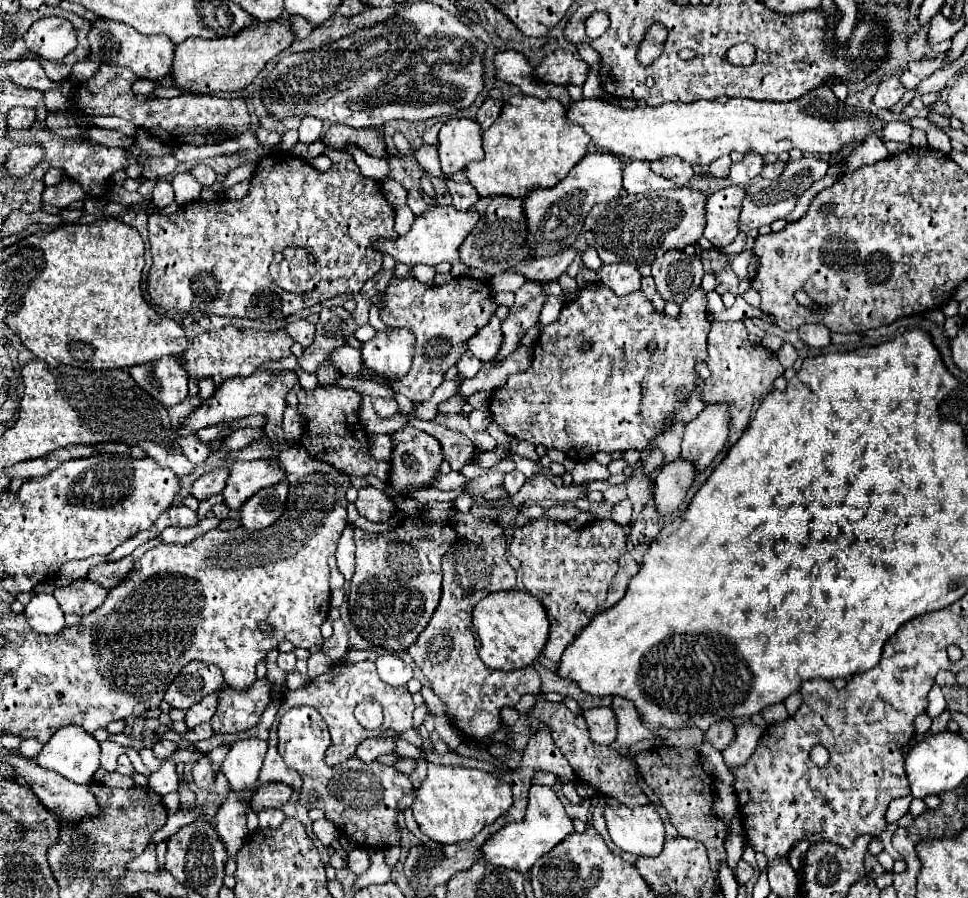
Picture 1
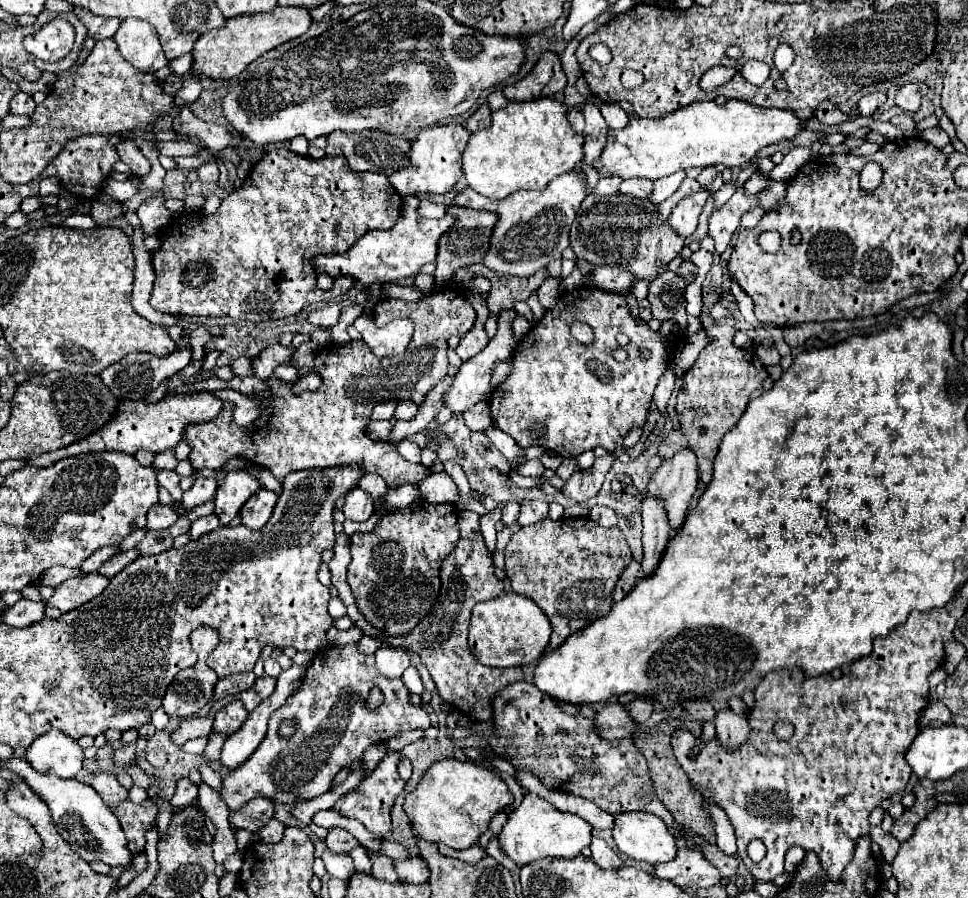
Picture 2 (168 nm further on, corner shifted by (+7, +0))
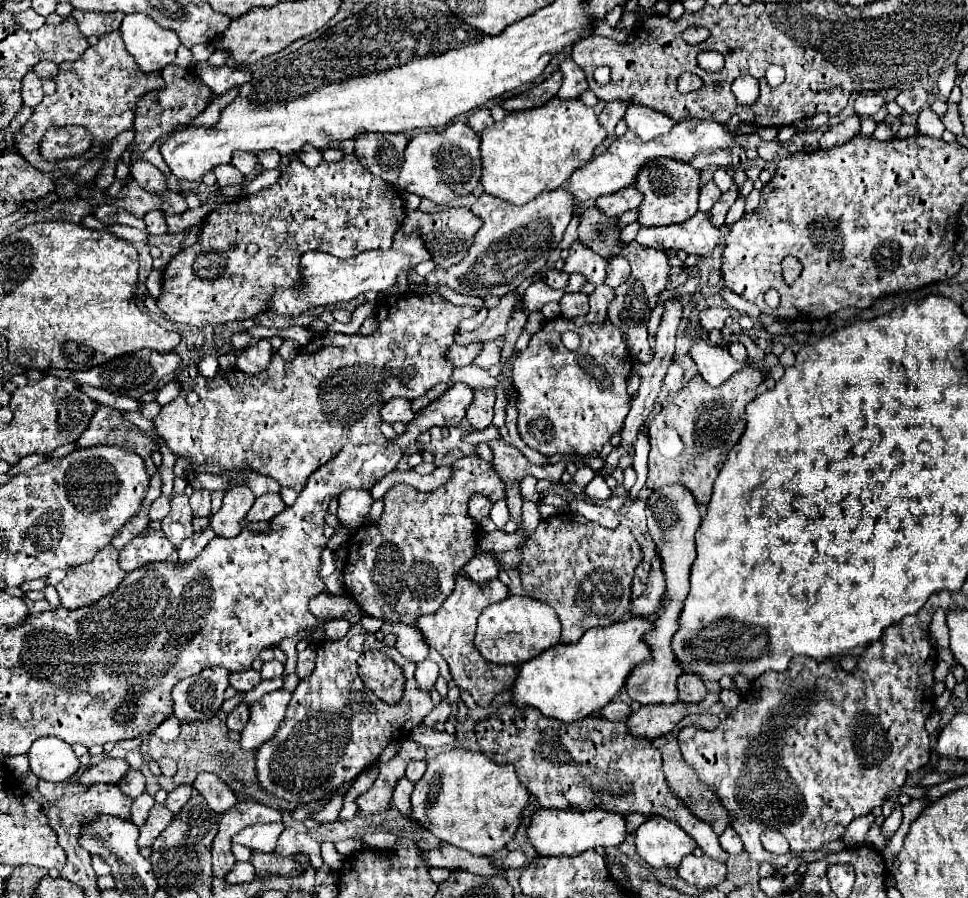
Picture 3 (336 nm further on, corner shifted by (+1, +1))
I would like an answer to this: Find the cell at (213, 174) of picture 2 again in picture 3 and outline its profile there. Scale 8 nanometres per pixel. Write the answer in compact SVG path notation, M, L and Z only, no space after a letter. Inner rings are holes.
M220 164L214 168L220 186L238 186L244 182L244 176L232 164Z

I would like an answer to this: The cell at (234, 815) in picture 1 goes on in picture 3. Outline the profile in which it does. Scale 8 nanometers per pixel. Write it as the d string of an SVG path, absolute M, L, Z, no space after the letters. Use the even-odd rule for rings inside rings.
M354 624L338 642L322 642L318 646L316 668L308 678L300 680L298 688L292 692L284 722L276 730L274 738L256 750L258 786L286 802L306 804L346 782L352 782L362 770L378 762L380 752L392 740L408 738L408 734L420 726L422 718L434 708L430 694L418 690L414 682L414 668L416 664L406 662L396 648L386 648L360 624ZM360 634L362 648L356 644ZM372 648L390 652L390 658L402 668L406 686L402 700L396 704L380 700L356 674L358 656Z

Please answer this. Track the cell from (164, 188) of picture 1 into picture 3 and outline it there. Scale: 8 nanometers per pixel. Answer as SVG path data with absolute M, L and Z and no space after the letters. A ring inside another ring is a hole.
M152 210L152 212L148 212L148 214L144 216L144 222L146 222L146 228L148 228L150 234L156 234L156 236L166 234L164 216L166 216L166 214L164 214L162 210Z

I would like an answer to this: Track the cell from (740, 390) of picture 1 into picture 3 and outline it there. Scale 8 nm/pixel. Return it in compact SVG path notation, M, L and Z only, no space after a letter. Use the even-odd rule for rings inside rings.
M744 366L732 374L722 386L710 386L700 374L676 394L668 396L662 402L662 412L648 422L650 438L650 458L648 458L648 480L650 490L658 490L666 484L684 484L692 490L696 502L708 504L712 496L712 484L718 478L718 472L738 442L740 434L746 428L744 408L758 394L758 386L764 382L764 374L752 366Z

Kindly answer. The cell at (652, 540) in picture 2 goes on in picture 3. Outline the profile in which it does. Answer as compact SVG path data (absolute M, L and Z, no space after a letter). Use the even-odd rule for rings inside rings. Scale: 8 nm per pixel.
M656 554L656 558L650 564L646 588L644 588L642 596L638 596L634 600L630 614L632 616L648 616L652 612L656 612L662 602L664 592L666 592L666 580L664 580L664 572L662 572L662 558L658 558L658 554Z

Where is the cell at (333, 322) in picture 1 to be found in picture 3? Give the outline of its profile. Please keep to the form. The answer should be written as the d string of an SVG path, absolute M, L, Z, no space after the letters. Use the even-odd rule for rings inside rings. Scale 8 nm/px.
M266 338L258 340L254 346L248 346L238 356L238 368L246 374L266 372L272 362L272 346Z

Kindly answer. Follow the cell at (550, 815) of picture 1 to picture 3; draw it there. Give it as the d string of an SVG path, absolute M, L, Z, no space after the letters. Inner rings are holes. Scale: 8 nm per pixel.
M536 808L530 816L530 824L526 830L530 844L534 846L538 856L580 856L590 848L606 848L616 846L626 838L626 824L624 816L606 810L550 810L550 808Z

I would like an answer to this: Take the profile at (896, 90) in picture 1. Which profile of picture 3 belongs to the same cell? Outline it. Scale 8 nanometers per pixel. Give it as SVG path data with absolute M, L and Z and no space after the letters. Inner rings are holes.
M860 96L856 102L854 102L854 108L856 108L856 114L862 116L862 118L870 118L874 116L886 102L880 98L880 96Z

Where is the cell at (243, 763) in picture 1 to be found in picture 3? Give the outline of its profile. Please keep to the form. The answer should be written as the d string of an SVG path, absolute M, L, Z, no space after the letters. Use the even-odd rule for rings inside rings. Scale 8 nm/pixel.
M284 688L270 692L262 696L258 702L254 702L250 706L250 720L240 732L240 748L246 752L256 750L266 740L270 740L284 718L288 702L290 702L290 692Z

